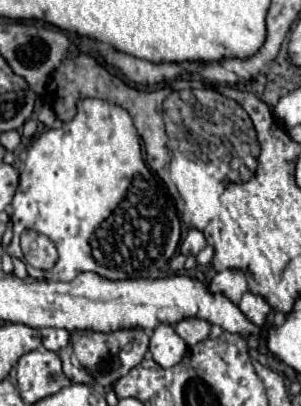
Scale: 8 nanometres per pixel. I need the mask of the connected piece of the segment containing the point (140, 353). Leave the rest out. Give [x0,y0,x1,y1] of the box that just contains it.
[63,329,149,389]

